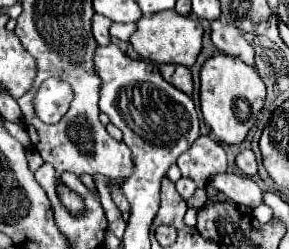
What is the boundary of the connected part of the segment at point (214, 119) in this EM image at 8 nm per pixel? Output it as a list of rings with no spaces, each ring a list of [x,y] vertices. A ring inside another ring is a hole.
[[[217,52],[201,68],[201,112],[205,124],[223,144],[241,144],[265,104],[265,84],[245,62]]]

